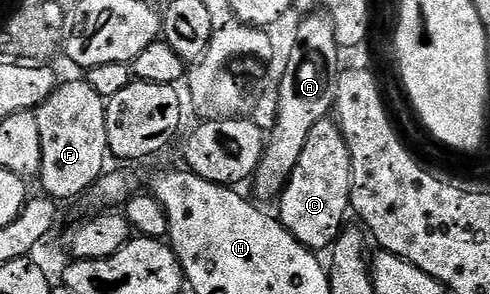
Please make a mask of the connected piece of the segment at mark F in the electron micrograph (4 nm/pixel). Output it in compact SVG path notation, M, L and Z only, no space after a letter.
M85 80L79 82L67 82L56 85L55 91L47 97L34 111L37 120L37 129L41 131L41 168L38 181L43 181L42 193L52 200L59 198L75 198L92 189L103 177L108 169L109 151L107 149L107 137L105 136L105 112L107 104L105 99Z

